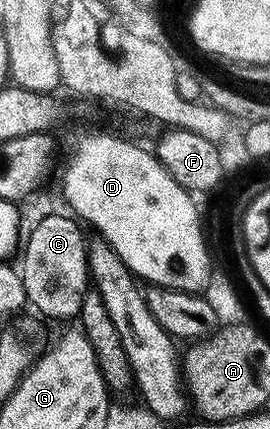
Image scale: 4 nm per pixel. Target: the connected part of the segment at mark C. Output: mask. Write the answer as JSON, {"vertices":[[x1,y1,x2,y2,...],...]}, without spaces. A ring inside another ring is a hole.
{"vertices":[[71,214,48,215,38,220,23,240,24,264,19,264,18,270,24,283,24,297,41,311,39,314,45,320,75,320,80,314,83,298,90,290,88,243,83,230,85,228]]}

